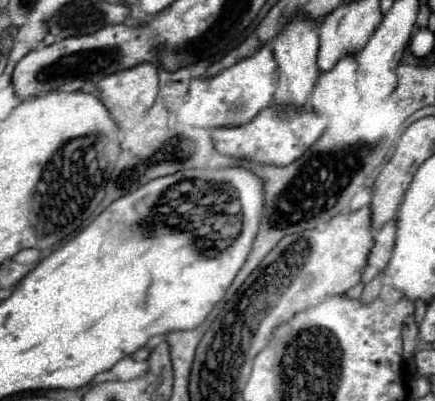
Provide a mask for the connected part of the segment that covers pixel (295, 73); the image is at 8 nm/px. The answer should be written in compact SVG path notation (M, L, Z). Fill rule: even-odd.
M303 16L297 22L289 22L285 32L281 32L271 42L273 56L275 56L277 66L279 66L279 84L277 84L277 92L273 96L275 104L295 106L295 110L299 110L301 106L305 106L309 102L309 96L311 96L313 86L315 86L317 76L319 76L319 68L317 68L319 36L315 30L317 30L317 24L313 20L309 20L307 16Z

